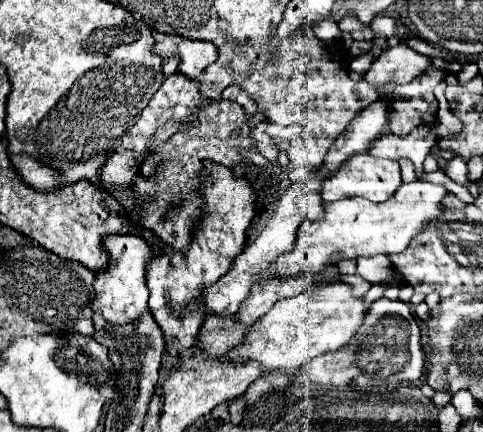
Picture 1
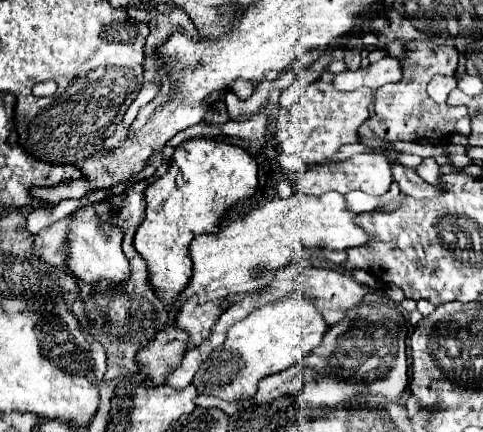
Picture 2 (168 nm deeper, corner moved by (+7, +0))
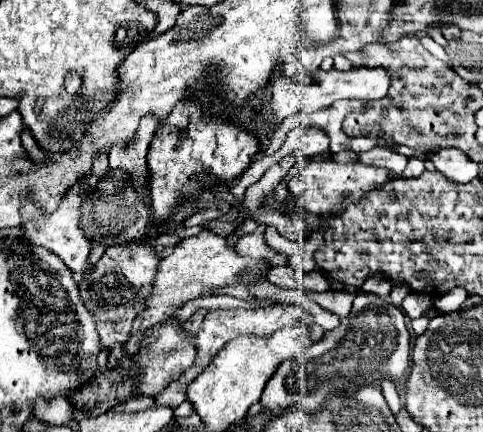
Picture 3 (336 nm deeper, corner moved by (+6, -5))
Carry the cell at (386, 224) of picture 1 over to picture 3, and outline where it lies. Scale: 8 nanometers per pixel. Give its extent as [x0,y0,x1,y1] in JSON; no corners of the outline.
[132,229,270,335]

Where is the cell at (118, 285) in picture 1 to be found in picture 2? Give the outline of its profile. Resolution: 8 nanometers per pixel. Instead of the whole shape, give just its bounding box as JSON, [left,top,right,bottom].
[65,204,129,282]

